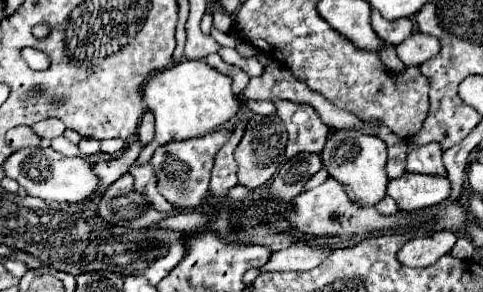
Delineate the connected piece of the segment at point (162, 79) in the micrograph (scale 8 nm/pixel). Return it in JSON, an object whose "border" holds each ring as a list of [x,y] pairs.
{"border":[[[184,60],[176,66],[152,74],[152,78],[144,84],[142,94],[148,110],[154,112],[155,134],[152,142],[140,152],[135,165],[148,163],[156,148],[168,143],[172,138],[204,136],[234,118],[240,110],[240,102],[236,100],[230,86],[232,80],[210,68],[204,60]]]}

